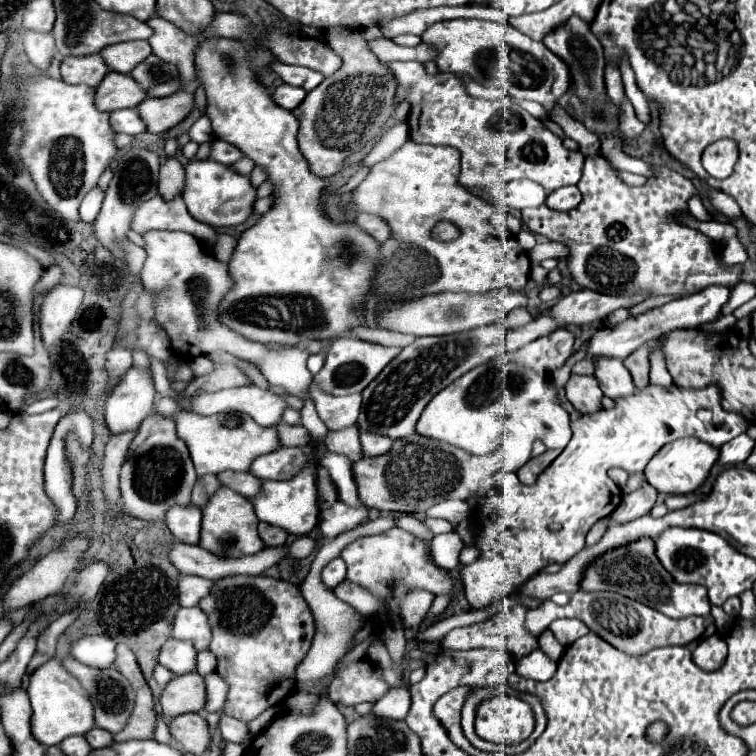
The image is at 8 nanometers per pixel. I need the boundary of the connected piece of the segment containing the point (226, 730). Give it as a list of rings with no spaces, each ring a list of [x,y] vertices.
[[[222,714],[222,718],[220,718],[220,732],[222,732],[222,738],[226,742],[244,744],[244,742],[252,740],[252,734],[250,734],[248,726],[242,724],[240,720],[234,720],[232,716],[226,716],[226,714]]]

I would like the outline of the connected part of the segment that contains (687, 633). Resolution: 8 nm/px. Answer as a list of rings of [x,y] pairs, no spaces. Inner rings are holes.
[[[578,590],[566,606],[556,606],[552,600],[546,600],[544,606],[528,610],[524,624],[532,636],[540,636],[542,630],[556,618],[578,618],[600,638],[604,638],[618,650],[632,654],[632,656],[640,656],[662,646],[688,646],[704,632],[704,618],[700,616],[672,620],[660,614],[658,610],[652,610],[616,592],[584,592],[584,590]]]

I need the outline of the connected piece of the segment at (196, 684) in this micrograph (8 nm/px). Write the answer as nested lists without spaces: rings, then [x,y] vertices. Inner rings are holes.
[[[198,672],[174,676],[160,696],[164,716],[180,716],[188,712],[202,712],[206,706],[206,684]]]

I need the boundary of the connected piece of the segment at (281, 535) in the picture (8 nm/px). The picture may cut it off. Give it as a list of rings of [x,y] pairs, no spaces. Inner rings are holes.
[[[260,522],[258,532],[260,532],[260,540],[264,542],[266,548],[270,548],[270,546],[284,546],[286,536],[288,536],[282,528],[272,528],[270,524],[264,524],[264,522]]]

